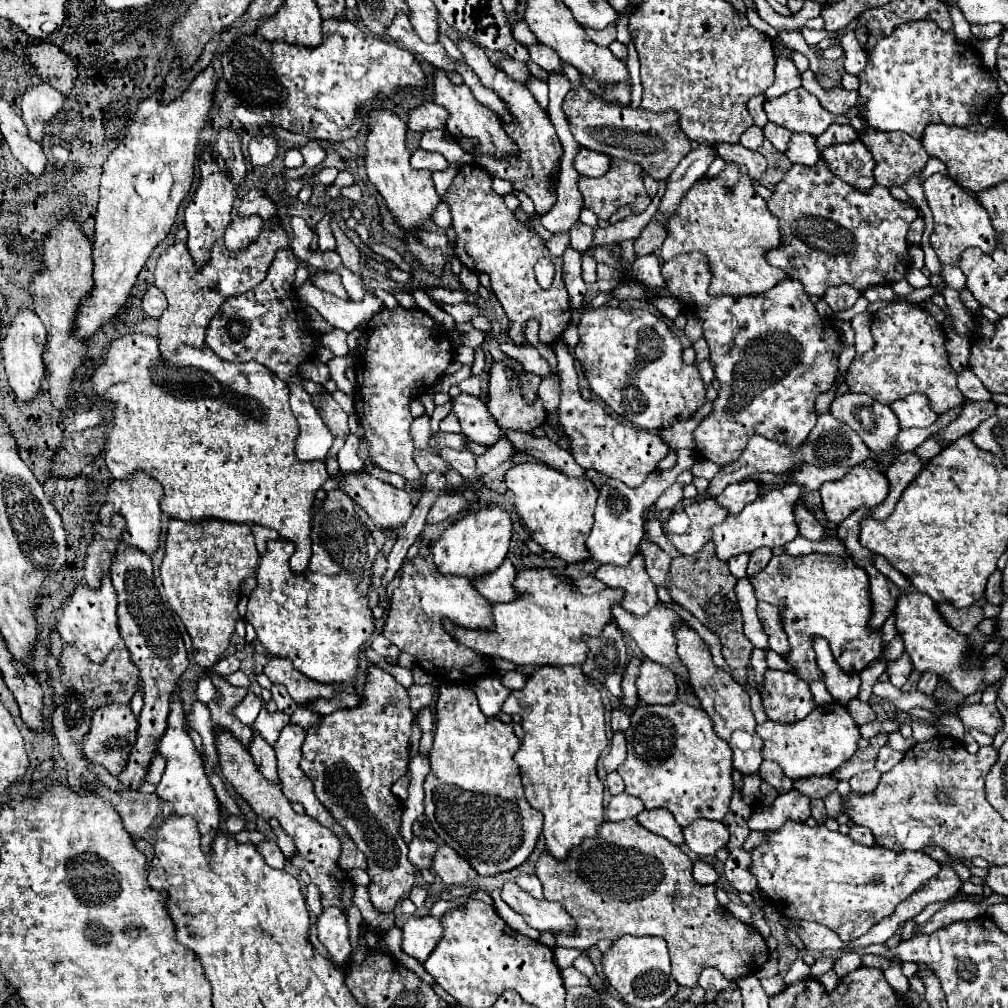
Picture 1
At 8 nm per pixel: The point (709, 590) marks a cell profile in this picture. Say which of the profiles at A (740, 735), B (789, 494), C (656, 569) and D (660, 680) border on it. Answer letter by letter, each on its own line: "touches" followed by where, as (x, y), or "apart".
A: touches (749, 696)
B: touches (715, 552)
C: touches (670, 573)
D: apart

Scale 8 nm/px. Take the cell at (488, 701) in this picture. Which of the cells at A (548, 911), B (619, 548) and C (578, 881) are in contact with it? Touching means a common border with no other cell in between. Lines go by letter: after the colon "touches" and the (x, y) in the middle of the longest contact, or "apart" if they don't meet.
A: apart
B: apart
C: apart

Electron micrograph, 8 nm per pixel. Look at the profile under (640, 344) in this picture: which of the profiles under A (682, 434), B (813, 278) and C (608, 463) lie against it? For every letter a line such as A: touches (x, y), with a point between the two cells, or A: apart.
A: touches (683, 420)
B: apart
C: touches (639, 427)

